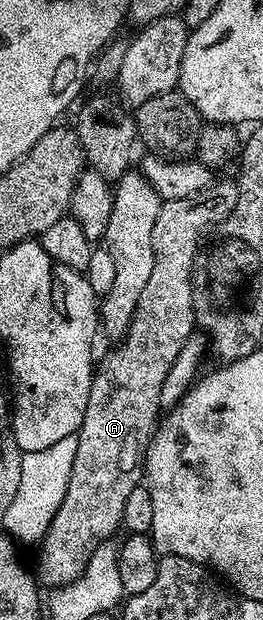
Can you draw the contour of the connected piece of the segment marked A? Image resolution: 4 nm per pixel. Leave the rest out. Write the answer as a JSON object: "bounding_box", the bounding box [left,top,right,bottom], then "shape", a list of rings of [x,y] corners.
{"bounding_box":[35,180,240,587],"shape":[[[216,180],[200,191],[192,204],[196,206],[189,210],[184,210],[185,200],[170,200],[161,205],[158,220],[154,220],[154,269],[150,271],[150,280],[146,288],[142,288],[142,297],[138,299],[138,308],[126,341],[101,366],[99,363],[98,372],[92,375],[90,400],[86,400],[86,412],[78,431],[78,453],[74,455],[74,468],[70,468],[70,484],[66,484],[66,496],[58,512],[54,512],[50,528],[38,543],[40,559],[36,562],[35,573],[45,587],[63,587],[78,581],[91,564],[95,550],[105,545],[116,529],[121,529],[122,508],[126,505],[130,492],[134,492],[134,488],[141,485],[142,475],[145,473],[144,458],[148,454],[148,445],[152,442],[162,414],[159,408],[162,383],[174,365],[174,360],[178,360],[178,352],[182,352],[186,340],[193,337],[197,329],[196,317],[192,311],[192,264],[198,253],[196,237],[207,226],[219,227],[238,204],[239,195],[240,188],[235,181]]]}

